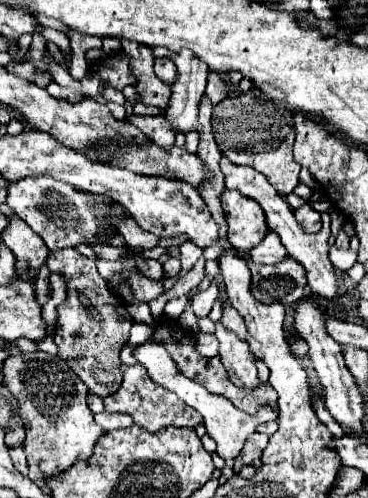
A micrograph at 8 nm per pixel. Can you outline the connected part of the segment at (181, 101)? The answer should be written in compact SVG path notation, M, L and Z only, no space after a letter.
M156 48L154 54L164 54L174 60L178 68L178 80L172 84L170 104L162 110L162 116L172 124L176 132L190 132L198 126L198 104L206 88L208 68L190 50L178 54L166 52L166 48Z

